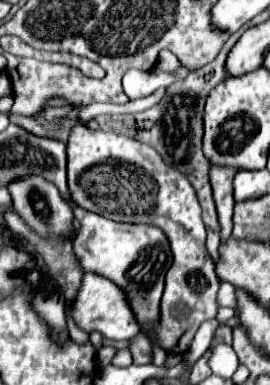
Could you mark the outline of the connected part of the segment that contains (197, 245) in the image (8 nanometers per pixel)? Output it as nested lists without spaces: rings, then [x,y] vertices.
[[[79,108],[71,110],[71,116],[77,118],[75,126],[69,132],[69,142],[67,142],[67,178],[69,178],[71,198],[81,208],[95,212],[99,216],[111,218],[115,222],[137,222],[137,224],[157,226],[169,238],[171,252],[173,252],[173,264],[167,272],[165,292],[161,298],[161,322],[159,322],[159,330],[155,336],[159,338],[159,342],[169,354],[183,354],[185,348],[189,348],[191,336],[195,334],[199,324],[215,318],[217,314],[215,294],[219,288],[213,260],[205,248],[207,230],[201,220],[201,206],[197,202],[195,190],[191,182],[179,170],[167,166],[163,158],[151,146],[137,142],[133,138],[117,136],[113,132],[91,130],[83,120],[79,120]]]

